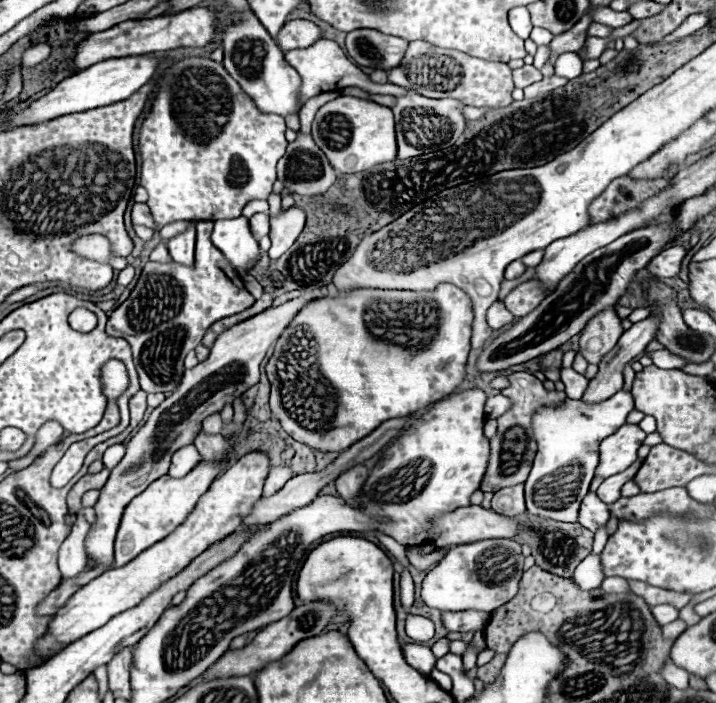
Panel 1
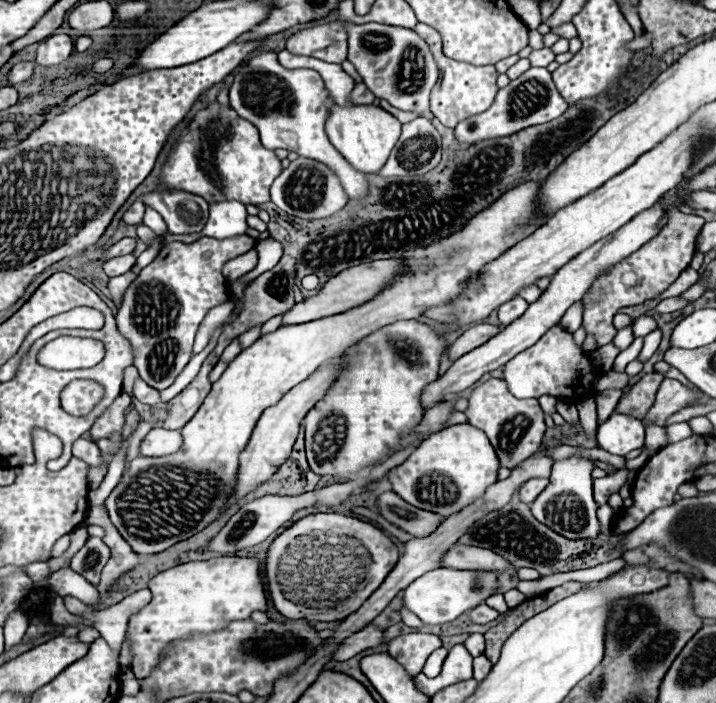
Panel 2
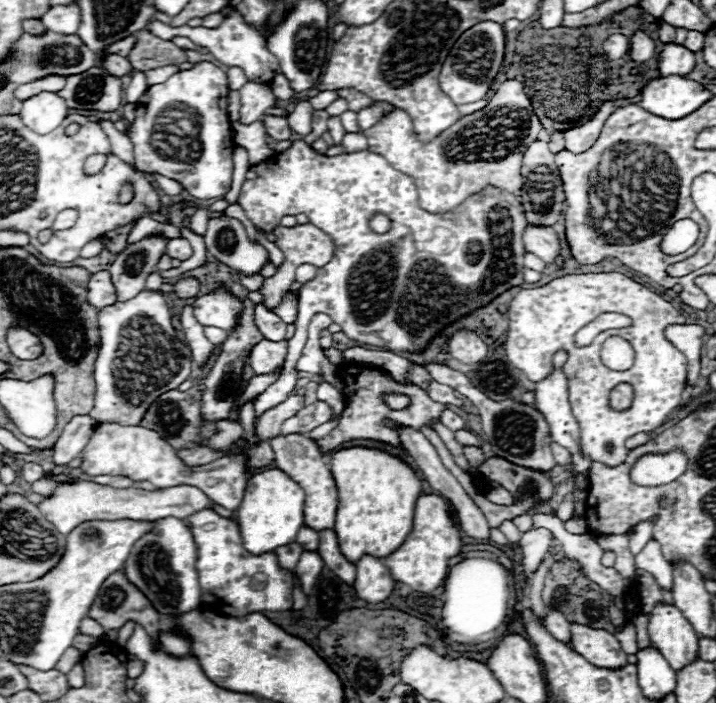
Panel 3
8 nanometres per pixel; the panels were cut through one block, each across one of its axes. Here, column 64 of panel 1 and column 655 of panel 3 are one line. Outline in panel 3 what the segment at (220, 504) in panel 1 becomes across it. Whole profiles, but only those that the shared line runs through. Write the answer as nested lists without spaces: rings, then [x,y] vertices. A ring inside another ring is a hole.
[[[658,602],[650,612],[650,642],[662,652],[674,670],[684,668],[698,658],[698,634],[684,614],[666,602]]]

